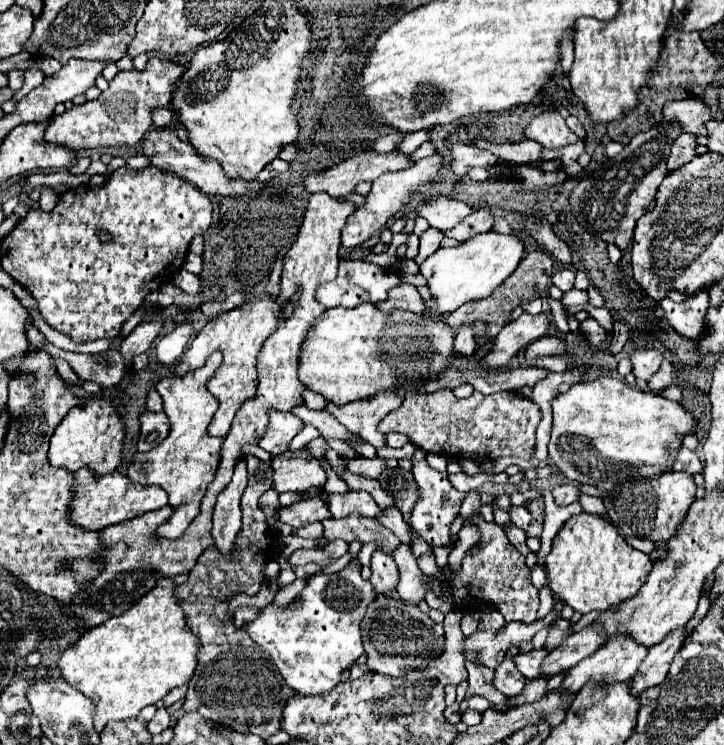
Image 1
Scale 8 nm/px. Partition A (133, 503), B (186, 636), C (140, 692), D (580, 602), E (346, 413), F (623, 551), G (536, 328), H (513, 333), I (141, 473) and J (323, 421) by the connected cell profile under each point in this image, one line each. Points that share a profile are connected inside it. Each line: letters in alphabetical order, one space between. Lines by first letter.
A
B C
D F
E
G H
I
J

